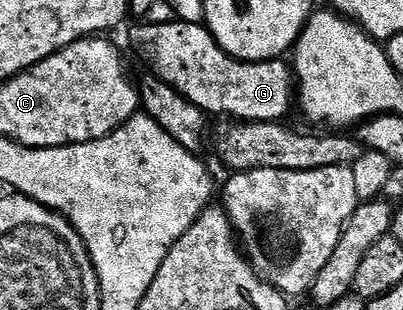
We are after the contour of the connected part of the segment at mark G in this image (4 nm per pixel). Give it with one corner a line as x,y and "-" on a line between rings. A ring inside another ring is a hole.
171,21
161,26
136,26
132,30
132,46
142,57
148,58
153,75
159,76
209,115
229,114
229,119
245,122
283,119
292,102
293,78
290,70
288,75
283,61
242,62
230,57
212,37
211,30
203,25

